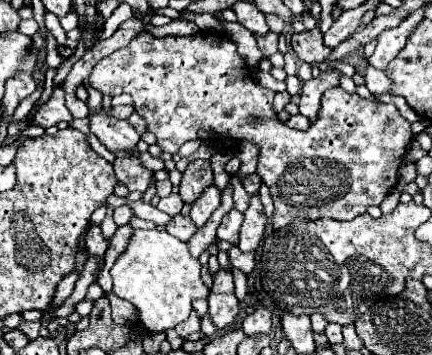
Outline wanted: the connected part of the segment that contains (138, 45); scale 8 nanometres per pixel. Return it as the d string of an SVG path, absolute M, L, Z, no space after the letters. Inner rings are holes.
M142 31L138 33L126 47L114 51L112 55L104 57L94 69L92 69L92 75L90 75L90 85L100 91L102 95L106 93L130 93L134 97L134 109L136 113L146 121L146 129L150 133L156 135L156 141L160 145L162 151L168 151L172 155L178 153L178 149L190 141L190 139L198 139L198 131L206 131L208 135L214 137L214 141L226 141L226 143L236 143L236 141L248 141L248 143L254 143L258 145L260 149L260 155L258 155L258 169L256 173L260 175L260 179L268 185L270 189L270 195L272 195L272 201L274 201L274 221L272 221L272 227L274 229L282 229L286 227L288 223L292 223L294 219L324 219L324 217L330 217L330 219L342 219L342 221L348 221L348 219L354 219L356 215L362 215L366 213L366 207L370 205L380 205L382 199L386 197L386 193L396 185L398 181L398 169L406 157L406 149L408 149L408 143L412 141L412 131L410 131L410 123L398 113L398 109L394 105L376 105L368 99L362 99L358 93L346 93L340 85L336 87L330 87L328 91L324 91L322 95L322 107L320 107L320 115L316 119L316 123L304 133L304 131L296 131L296 129L290 129L282 119L278 119L278 113L274 111L274 91L272 89L266 89L262 87L258 81L254 81L246 61L238 55L236 51L236 43L226 35L226 33L210 33L210 31L204 31L204 33L196 33L196 35L190 35L190 37L154 37L152 33L148 31Z

